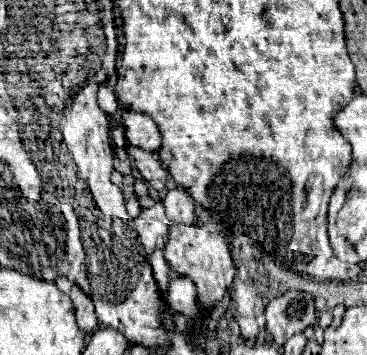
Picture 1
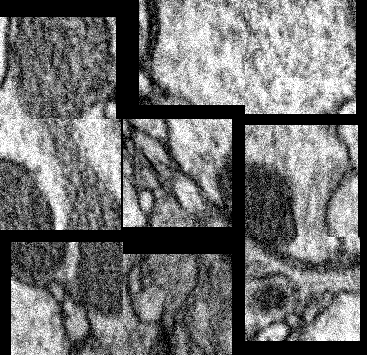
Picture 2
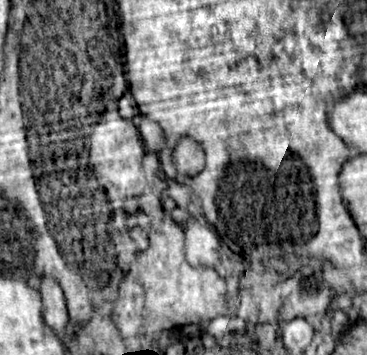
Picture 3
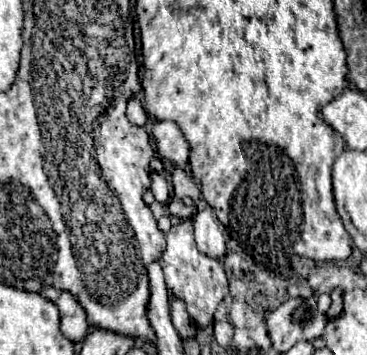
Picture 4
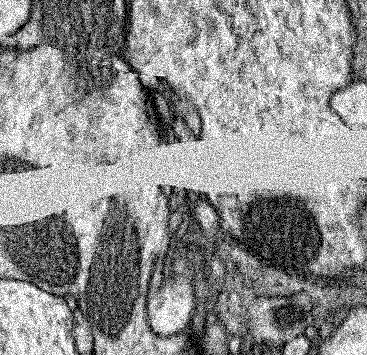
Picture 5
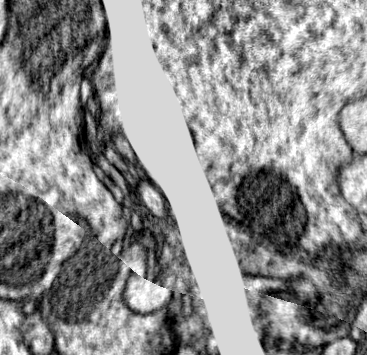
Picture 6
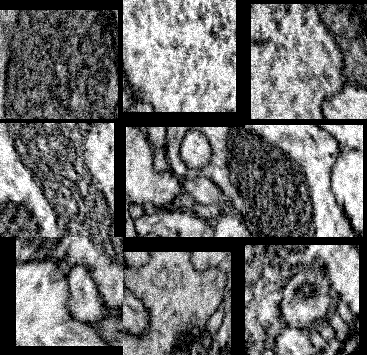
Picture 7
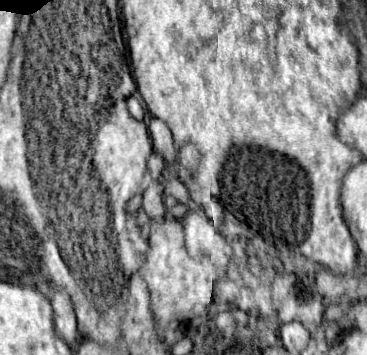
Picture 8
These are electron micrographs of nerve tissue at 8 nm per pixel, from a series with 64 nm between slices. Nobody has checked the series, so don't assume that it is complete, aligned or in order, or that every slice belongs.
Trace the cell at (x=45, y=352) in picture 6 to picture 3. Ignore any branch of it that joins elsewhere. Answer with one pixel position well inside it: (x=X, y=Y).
(x=55, y=317)

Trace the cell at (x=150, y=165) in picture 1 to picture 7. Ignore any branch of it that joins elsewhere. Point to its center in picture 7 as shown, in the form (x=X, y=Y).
(x=204, y=190)

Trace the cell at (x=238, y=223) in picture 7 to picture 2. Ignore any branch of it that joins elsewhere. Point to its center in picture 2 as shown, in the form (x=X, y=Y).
(x=187, y=191)

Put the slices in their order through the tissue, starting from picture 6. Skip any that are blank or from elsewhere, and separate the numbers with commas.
6, 5, 2, 1, 4, 8, 3, 7

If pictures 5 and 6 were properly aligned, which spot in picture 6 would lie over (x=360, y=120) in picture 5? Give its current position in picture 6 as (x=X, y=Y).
(x=362, y=137)

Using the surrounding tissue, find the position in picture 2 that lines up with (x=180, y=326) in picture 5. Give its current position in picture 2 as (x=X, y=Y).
(x=157, y=314)

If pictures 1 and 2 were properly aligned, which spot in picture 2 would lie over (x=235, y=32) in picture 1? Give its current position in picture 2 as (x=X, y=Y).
(x=253, y=23)

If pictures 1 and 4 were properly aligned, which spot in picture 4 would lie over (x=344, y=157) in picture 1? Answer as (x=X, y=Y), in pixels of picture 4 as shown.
(x=341, y=144)

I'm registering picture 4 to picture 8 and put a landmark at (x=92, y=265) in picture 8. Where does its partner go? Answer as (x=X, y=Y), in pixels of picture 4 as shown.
(x=106, y=256)

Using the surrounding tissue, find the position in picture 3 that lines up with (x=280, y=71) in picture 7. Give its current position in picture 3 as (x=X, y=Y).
(x=278, y=94)

